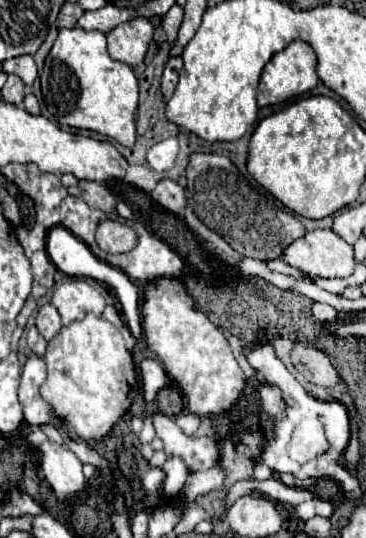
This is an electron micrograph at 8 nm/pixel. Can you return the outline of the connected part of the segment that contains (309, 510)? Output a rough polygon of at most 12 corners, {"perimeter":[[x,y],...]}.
{"perimeter":[[318,497],[298,503],[300,519],[314,515],[330,517],[334,513],[332,503]]}

